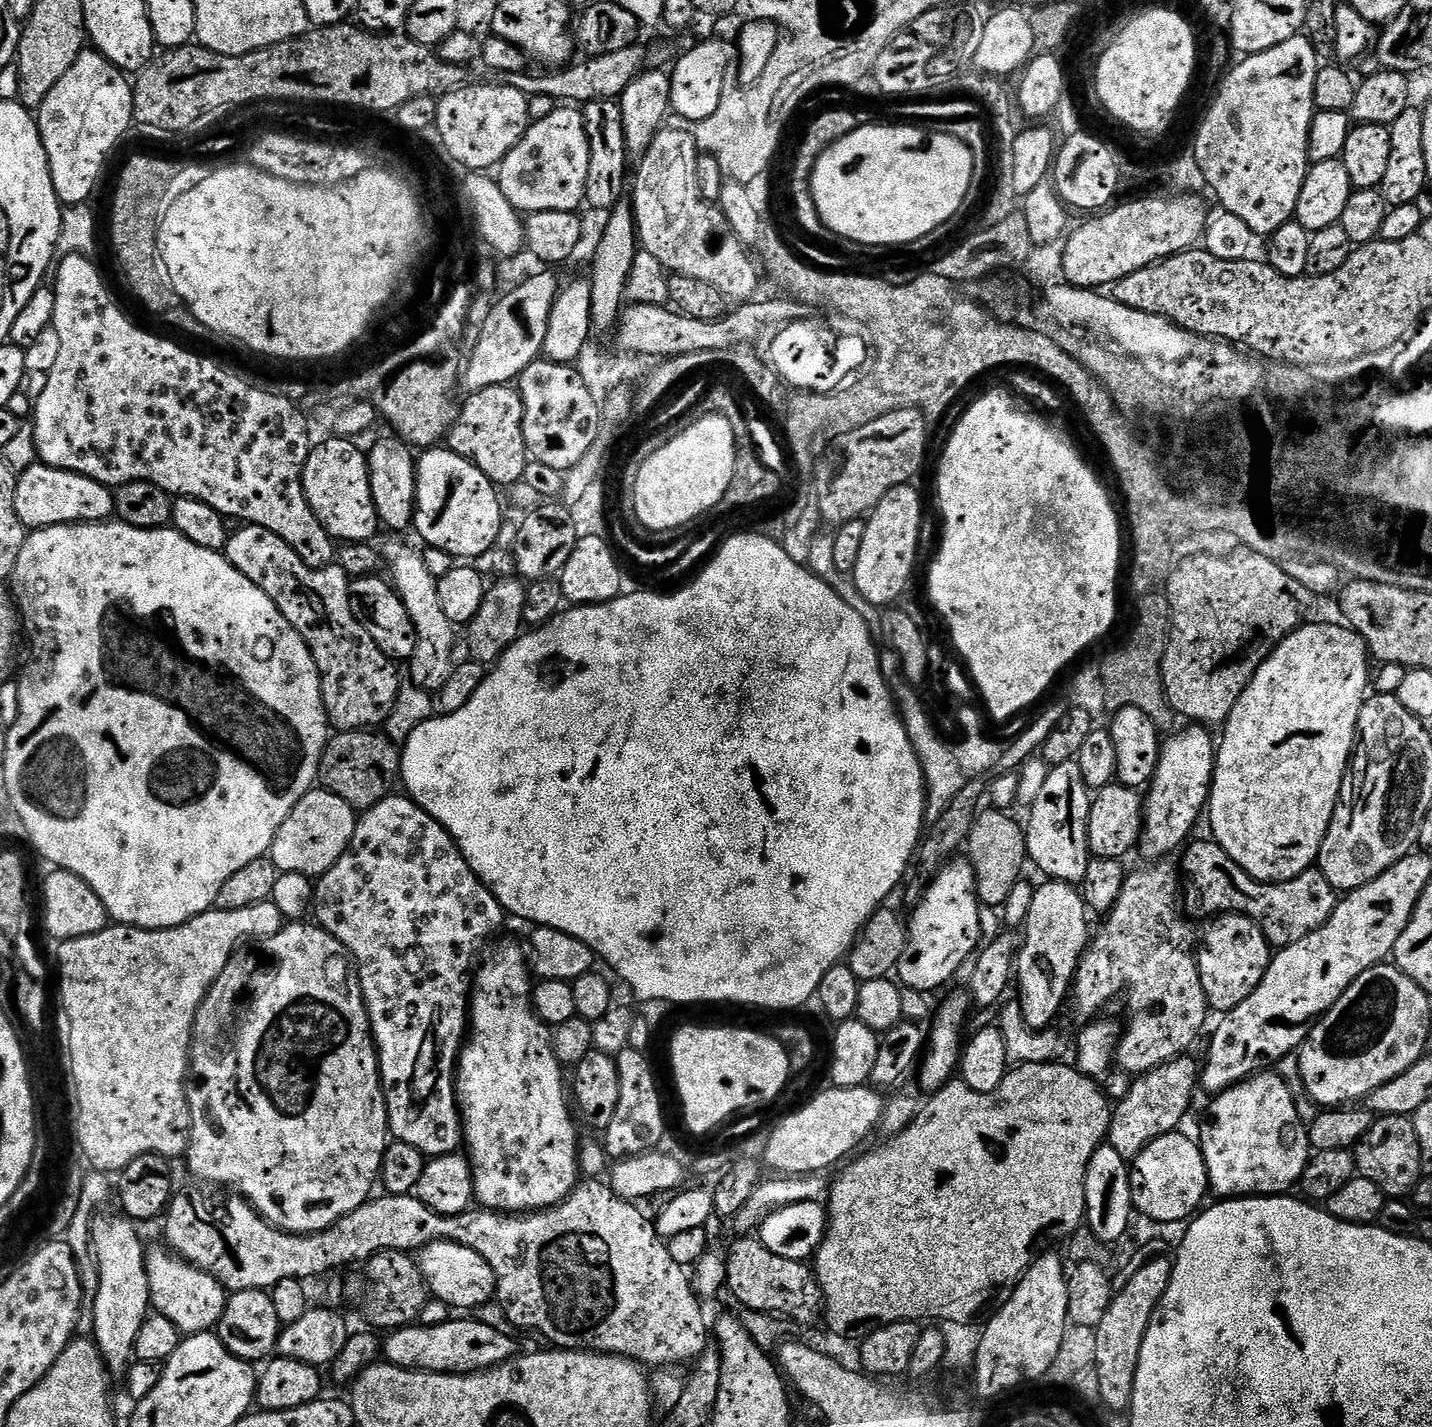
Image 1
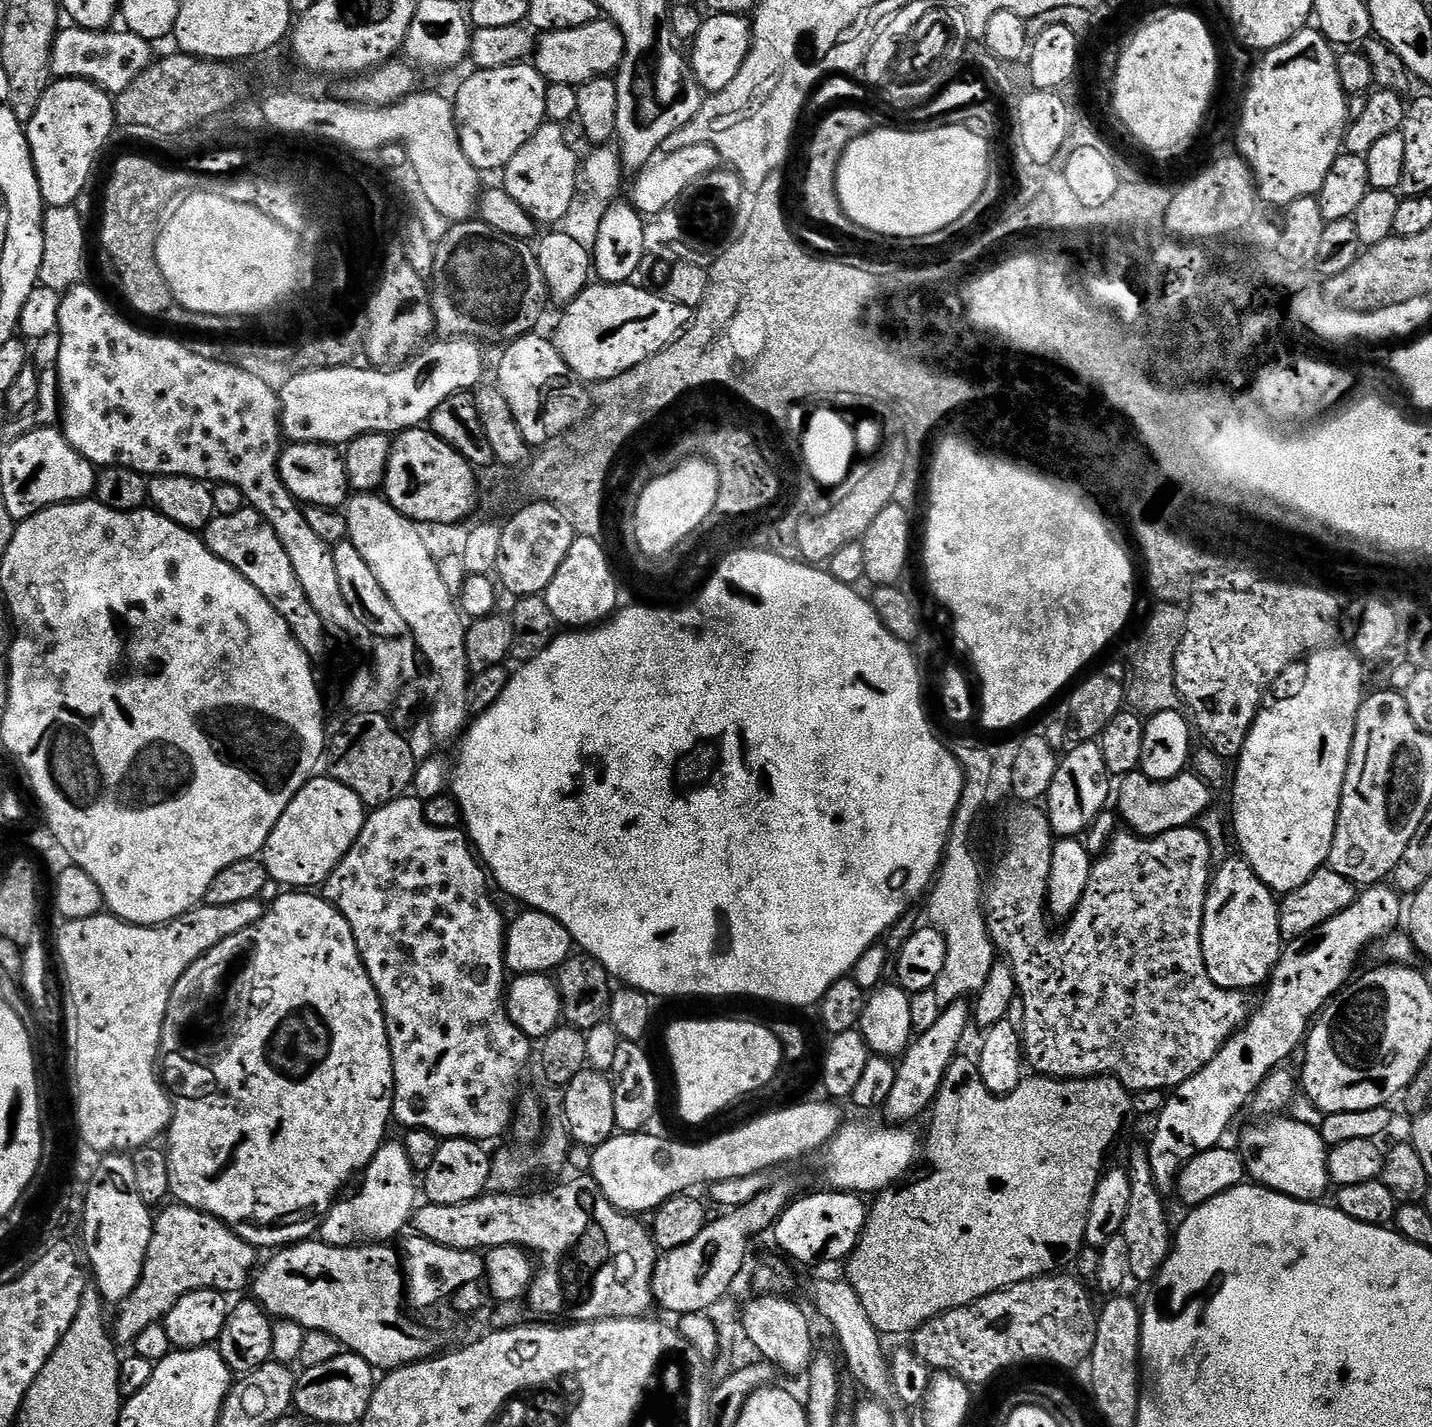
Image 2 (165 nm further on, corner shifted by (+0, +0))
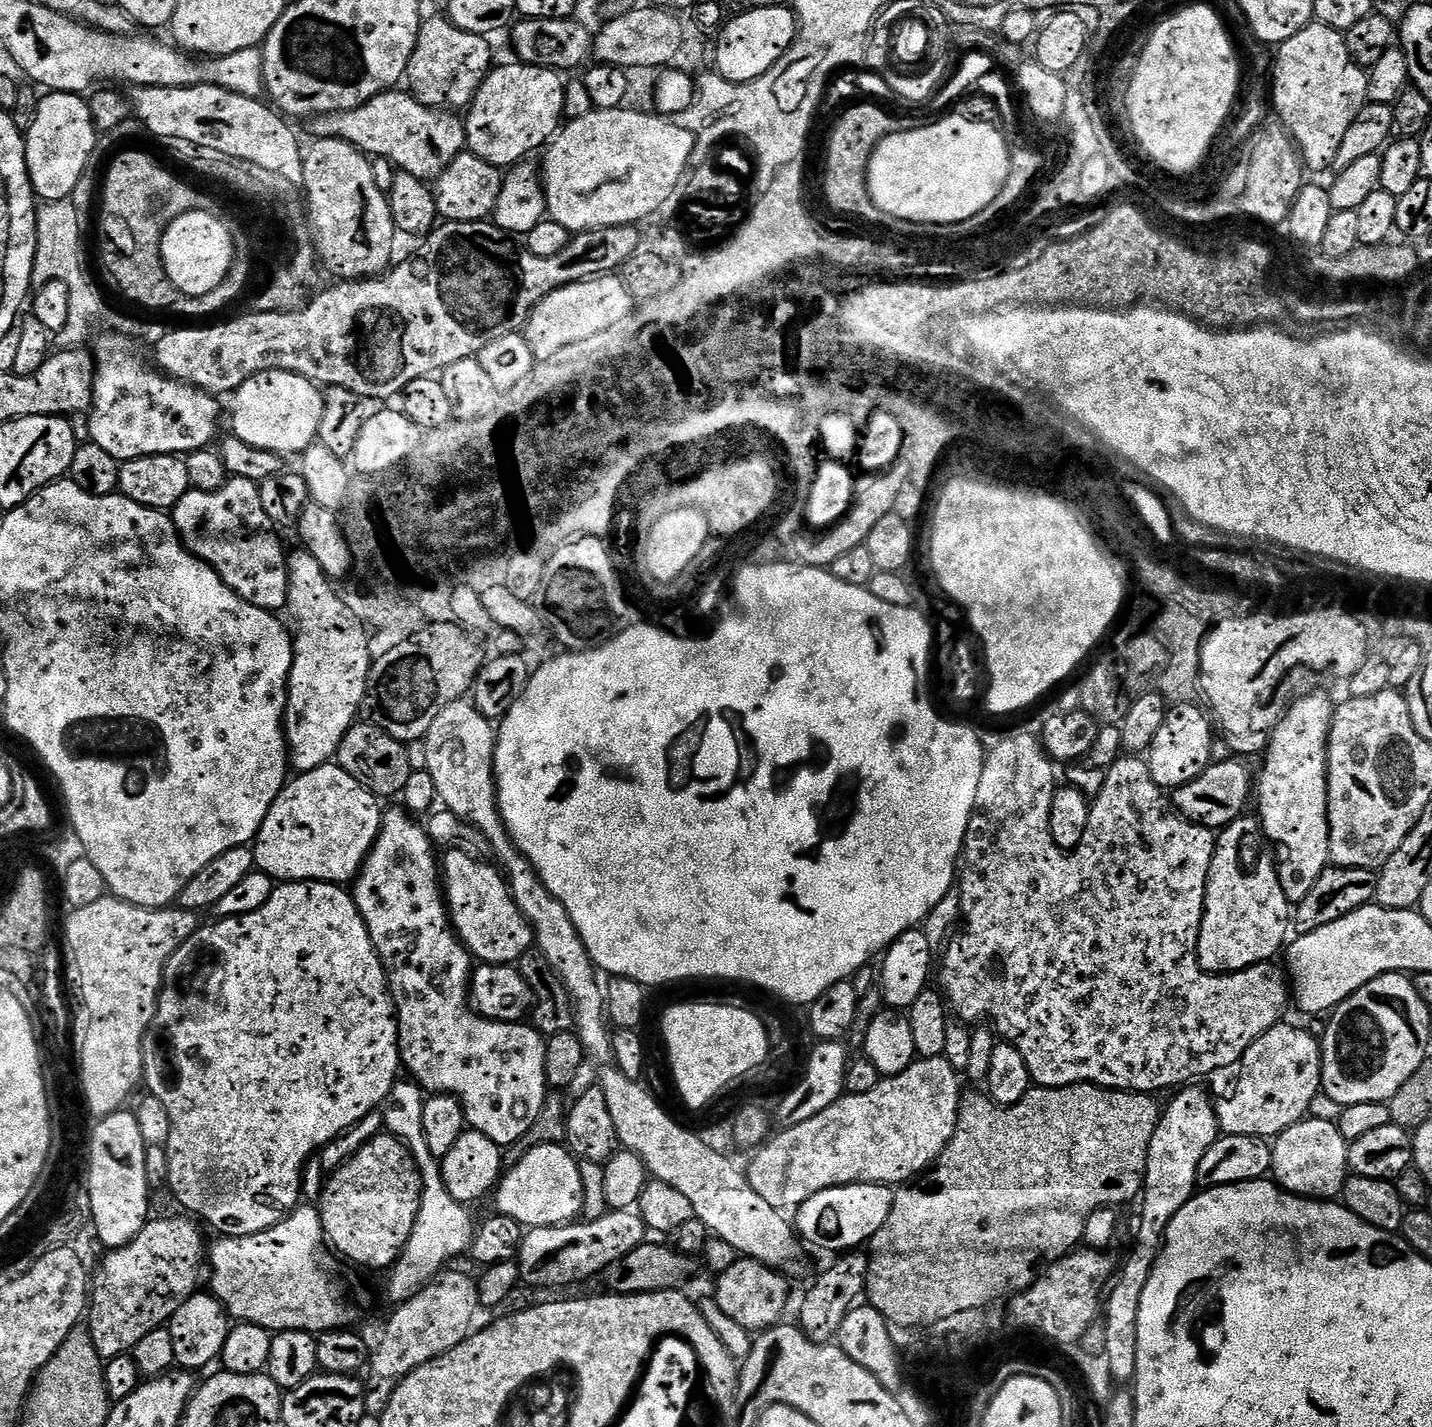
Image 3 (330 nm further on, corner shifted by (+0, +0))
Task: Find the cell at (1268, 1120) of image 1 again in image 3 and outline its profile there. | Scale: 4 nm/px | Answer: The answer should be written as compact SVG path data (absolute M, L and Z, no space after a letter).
M1305 1118L1275 1137L1272 1144L1272 1171L1275 1183L1286 1192L1305 1198L1332 1198L1343 1193L1348 1167L1349 1141L1342 1138L1340 1125Z

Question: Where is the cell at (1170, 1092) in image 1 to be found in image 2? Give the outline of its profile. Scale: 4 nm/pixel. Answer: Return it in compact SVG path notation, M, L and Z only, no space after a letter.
M1140 1144L1131 1150L1126 1171L1130 1178L1130 1201L1121 1234L1126 1238L1130 1251L1130 1275L1134 1282L1136 1280L1151 1283L1168 1260L1172 1245L1172 1229L1170 1230L1168 1224L1162 1200L1163 1193L1153 1178L1153 1167L1150 1166L1145 1145Z

